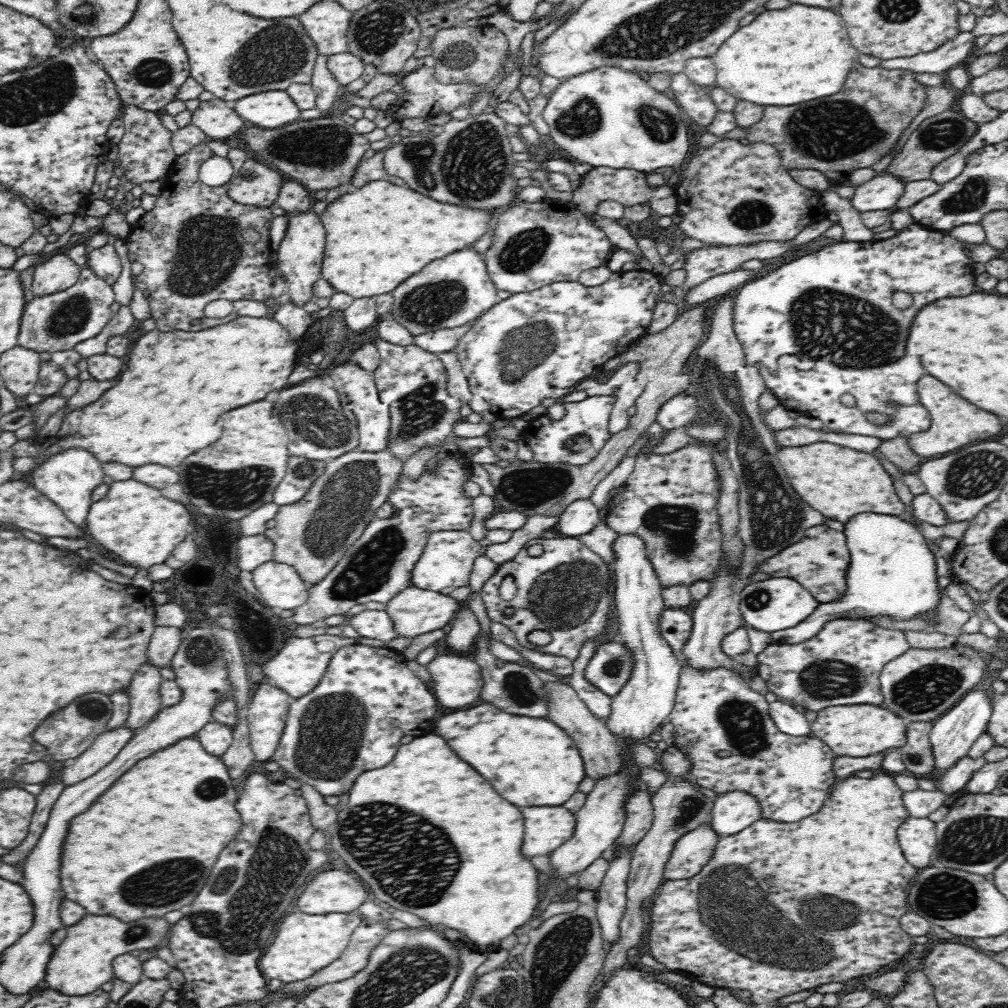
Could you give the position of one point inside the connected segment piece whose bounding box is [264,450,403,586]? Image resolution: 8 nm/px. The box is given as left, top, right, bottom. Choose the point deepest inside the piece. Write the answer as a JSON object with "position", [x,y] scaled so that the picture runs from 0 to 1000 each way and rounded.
{"position":[310,531]}

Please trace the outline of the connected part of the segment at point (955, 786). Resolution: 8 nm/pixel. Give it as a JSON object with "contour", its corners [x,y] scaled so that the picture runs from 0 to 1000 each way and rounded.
{"contour":[[[958,748],[946,756],[940,764],[931,770],[929,773],[930,783],[933,786],[938,786],[938,788],[944,789],[945,787],[954,786],[958,781],[958,776],[962,772],[962,768],[970,762],[974,762],[978,758],[979,754],[975,750],[962,750]]]}

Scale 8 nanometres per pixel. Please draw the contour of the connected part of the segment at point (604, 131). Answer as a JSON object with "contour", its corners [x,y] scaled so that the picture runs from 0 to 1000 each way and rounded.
{"contour":[[[595,66],[559,79],[544,96],[544,105],[537,115],[544,123],[546,137],[571,159],[583,163],[583,166],[629,168],[636,172],[652,171],[654,167],[663,166],[675,169],[685,151],[683,125],[675,115],[675,105],[647,87],[643,80],[639,80],[630,71],[611,66]]]}

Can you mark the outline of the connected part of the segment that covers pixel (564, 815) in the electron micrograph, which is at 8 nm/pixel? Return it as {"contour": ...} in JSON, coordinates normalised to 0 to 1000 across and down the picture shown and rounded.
{"contour":[[[524,800],[518,804],[522,829],[518,845],[522,850],[546,848],[563,835],[571,823],[571,808],[560,800]]]}

